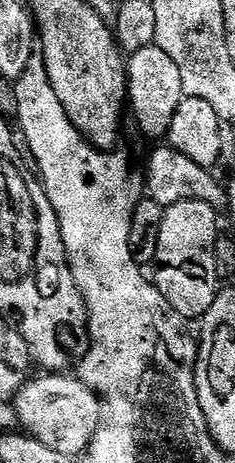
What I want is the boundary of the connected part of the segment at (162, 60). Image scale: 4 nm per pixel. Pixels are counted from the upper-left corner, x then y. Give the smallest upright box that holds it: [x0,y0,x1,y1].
[127,46,186,142]

